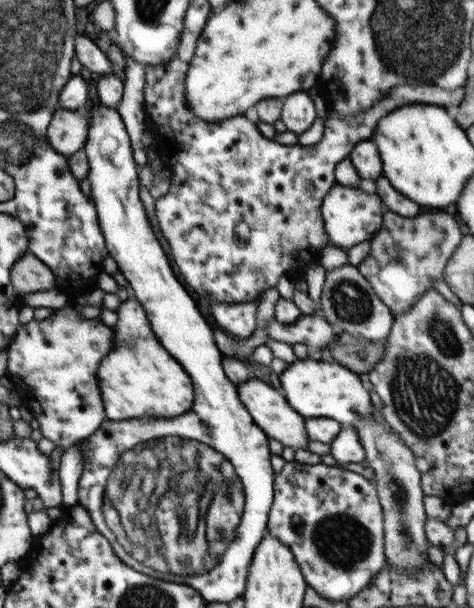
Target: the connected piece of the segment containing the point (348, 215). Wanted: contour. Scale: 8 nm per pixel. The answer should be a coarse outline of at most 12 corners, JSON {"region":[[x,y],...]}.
{"region":[[336,184],[321,211],[330,243],[347,251],[372,239],[377,193]]}

